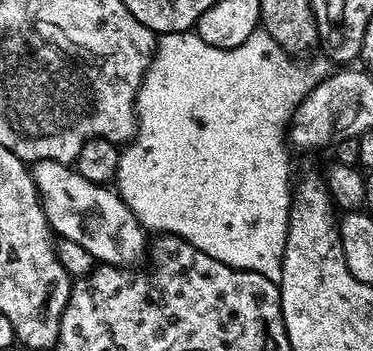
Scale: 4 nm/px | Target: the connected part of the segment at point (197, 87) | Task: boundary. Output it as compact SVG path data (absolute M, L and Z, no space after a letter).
M263 29L255 30L243 45L235 45L235 49L209 48L207 41L203 41L196 33L176 31L160 36L156 40L153 60L145 70L145 80L137 90L137 132L128 143L124 144L117 173L115 176L115 190L121 200L130 207L134 217L139 219L145 229L155 229L154 232L166 235L177 235L185 239L195 249L215 257L215 261L223 261L232 267L244 271L258 271L263 273L275 284L281 281L281 266L285 256L285 238L289 232L289 208L291 206L291 179L289 183L289 151L287 146L287 124L297 111L297 106L304 101L331 73L331 64L328 59L318 57L310 63L300 63L302 60L291 57L284 51Z

